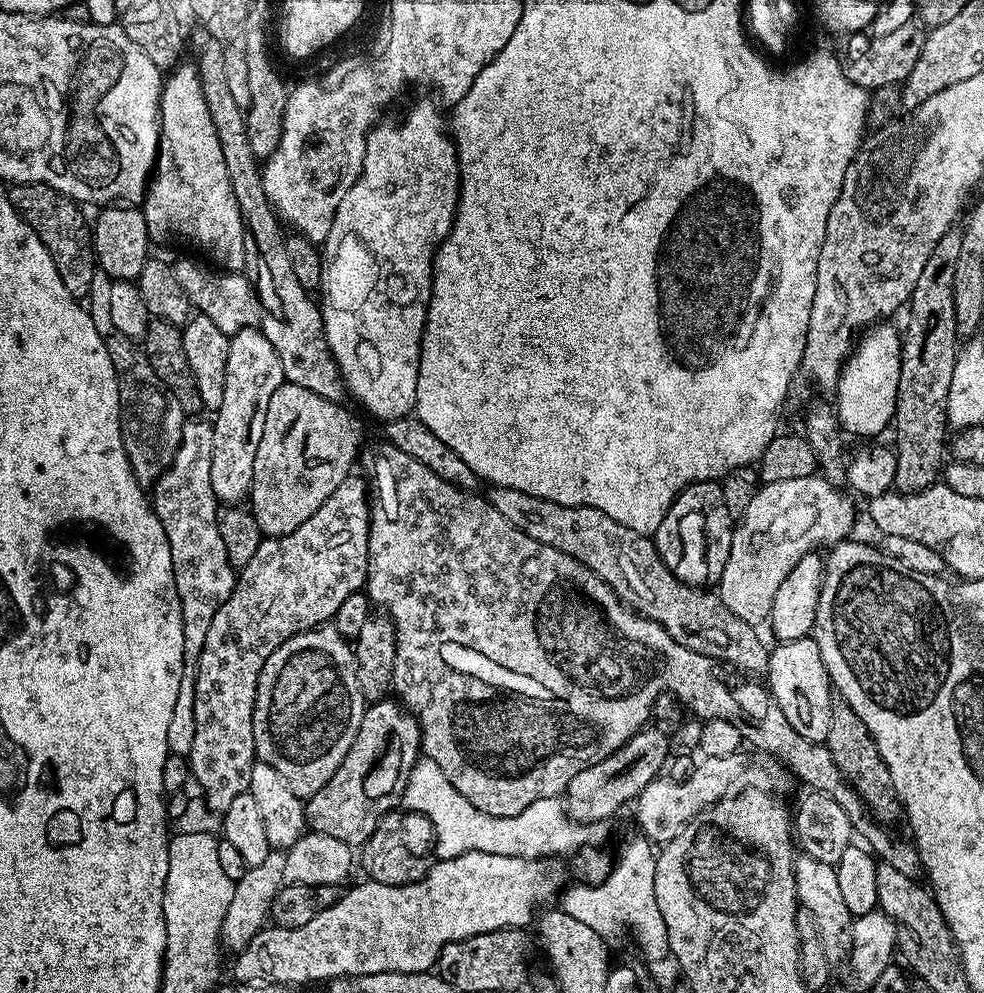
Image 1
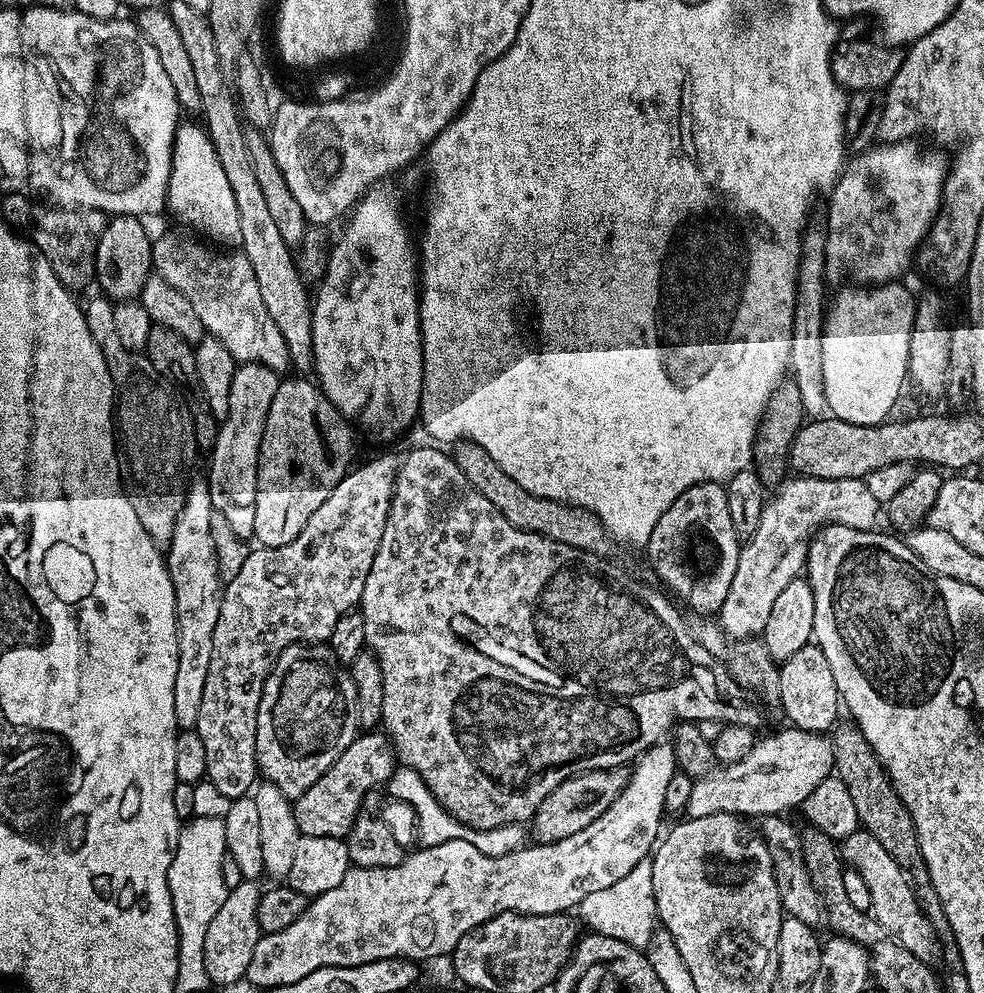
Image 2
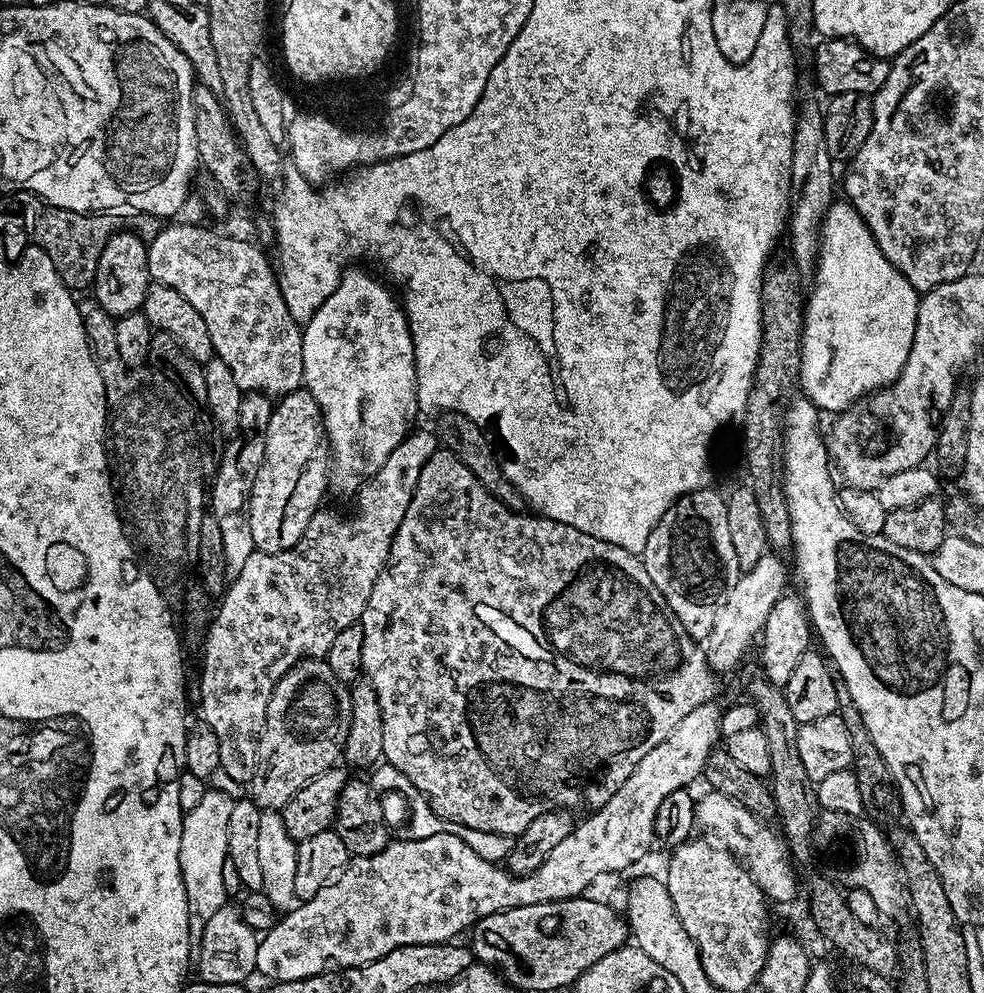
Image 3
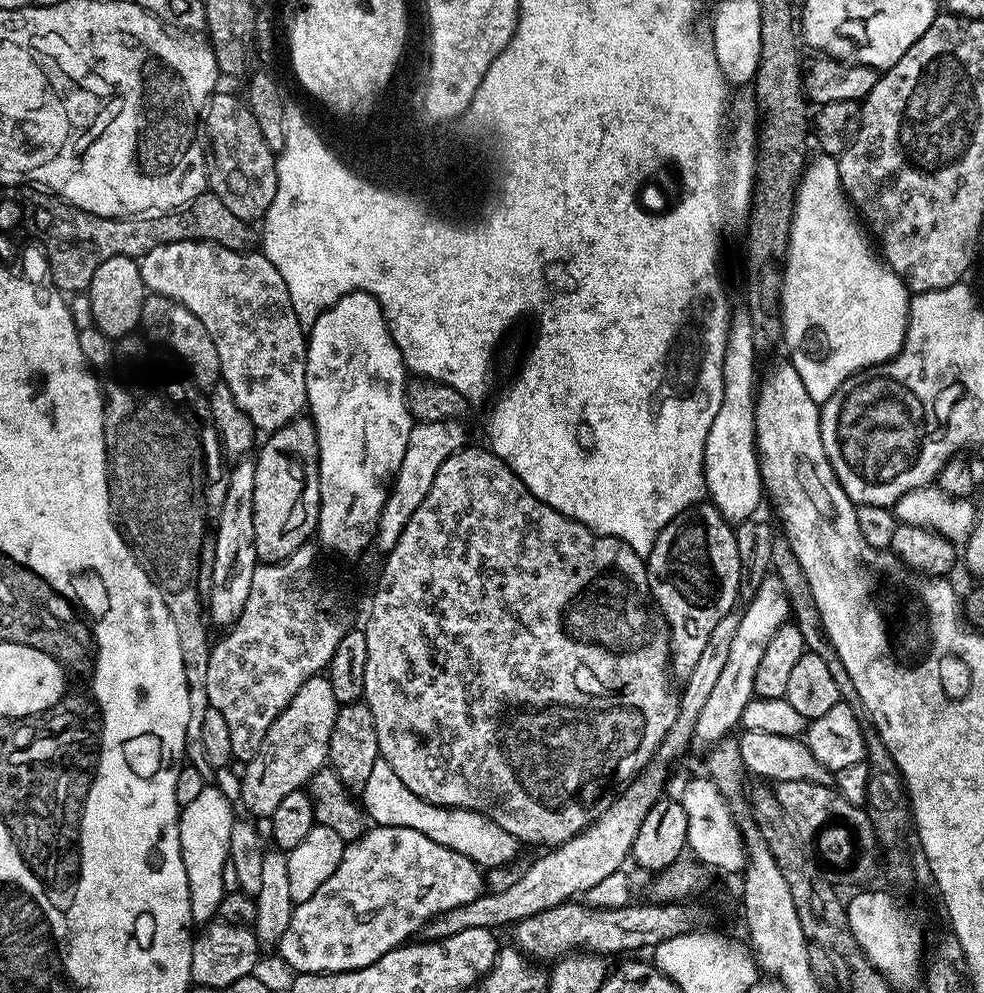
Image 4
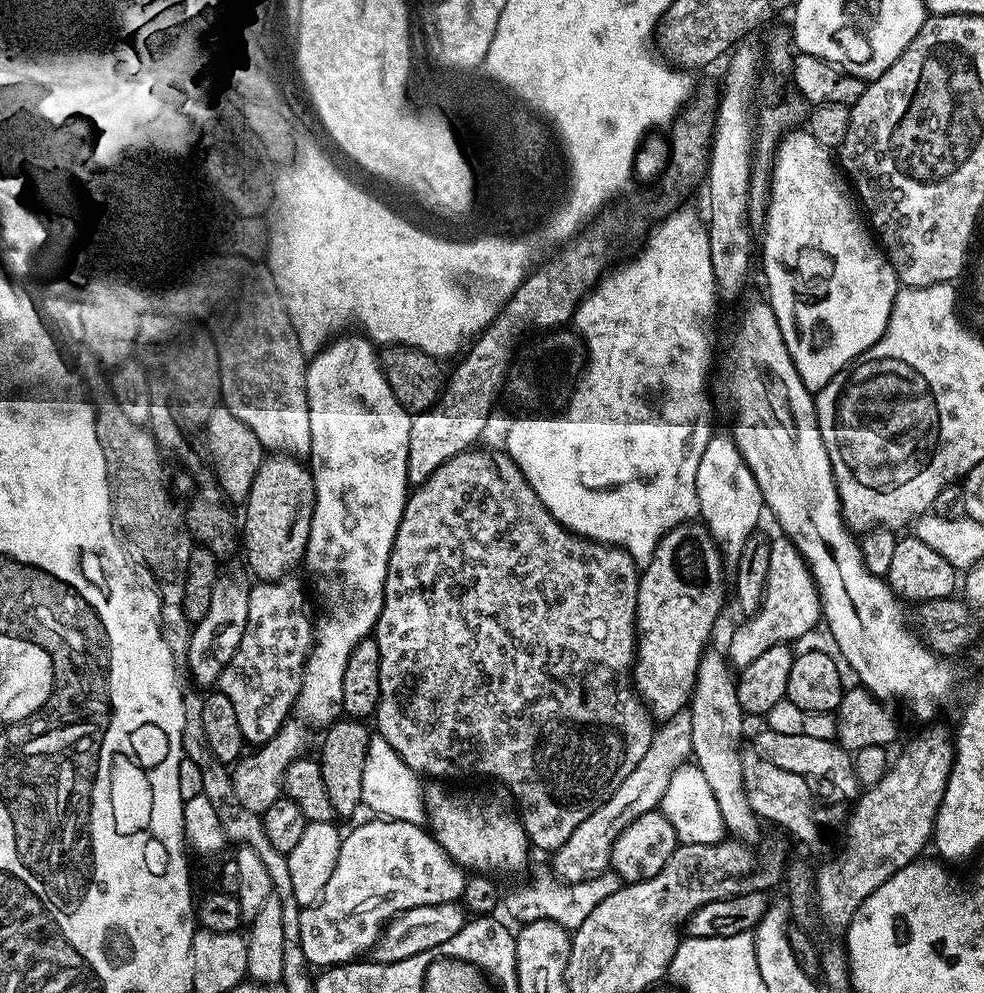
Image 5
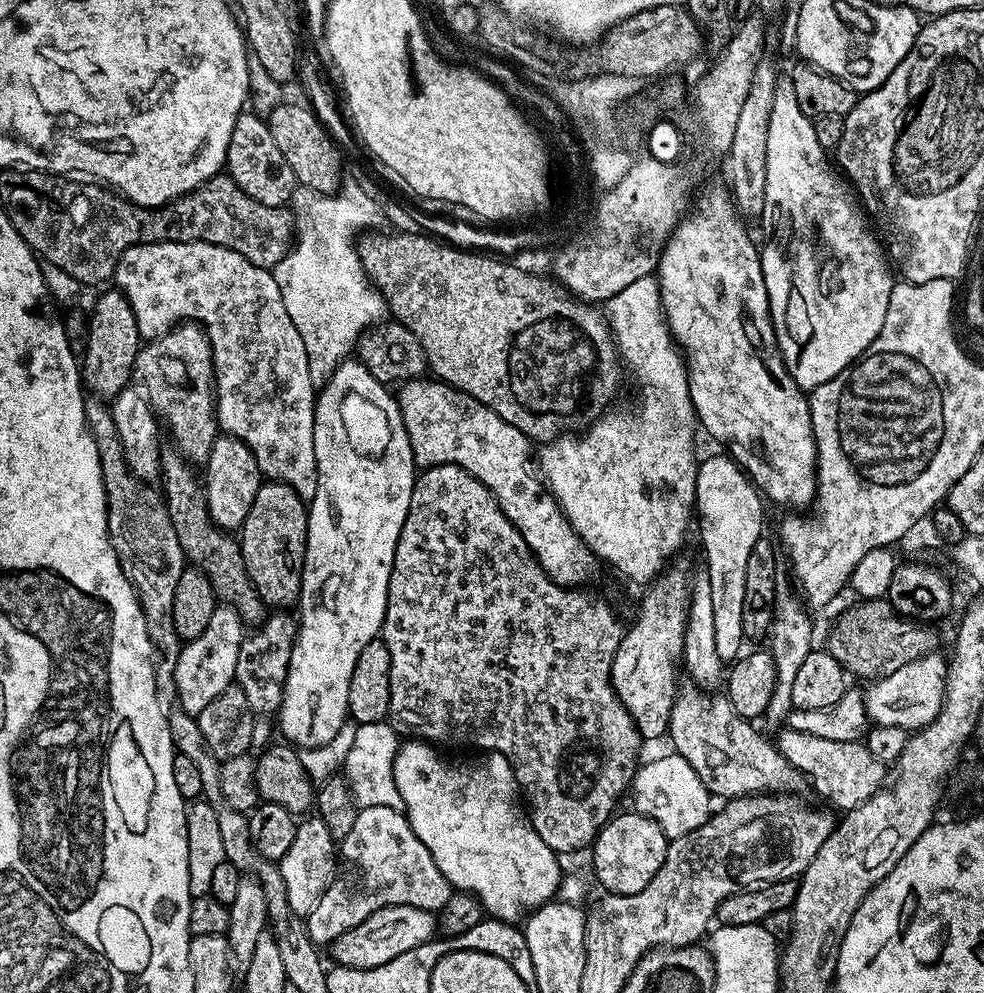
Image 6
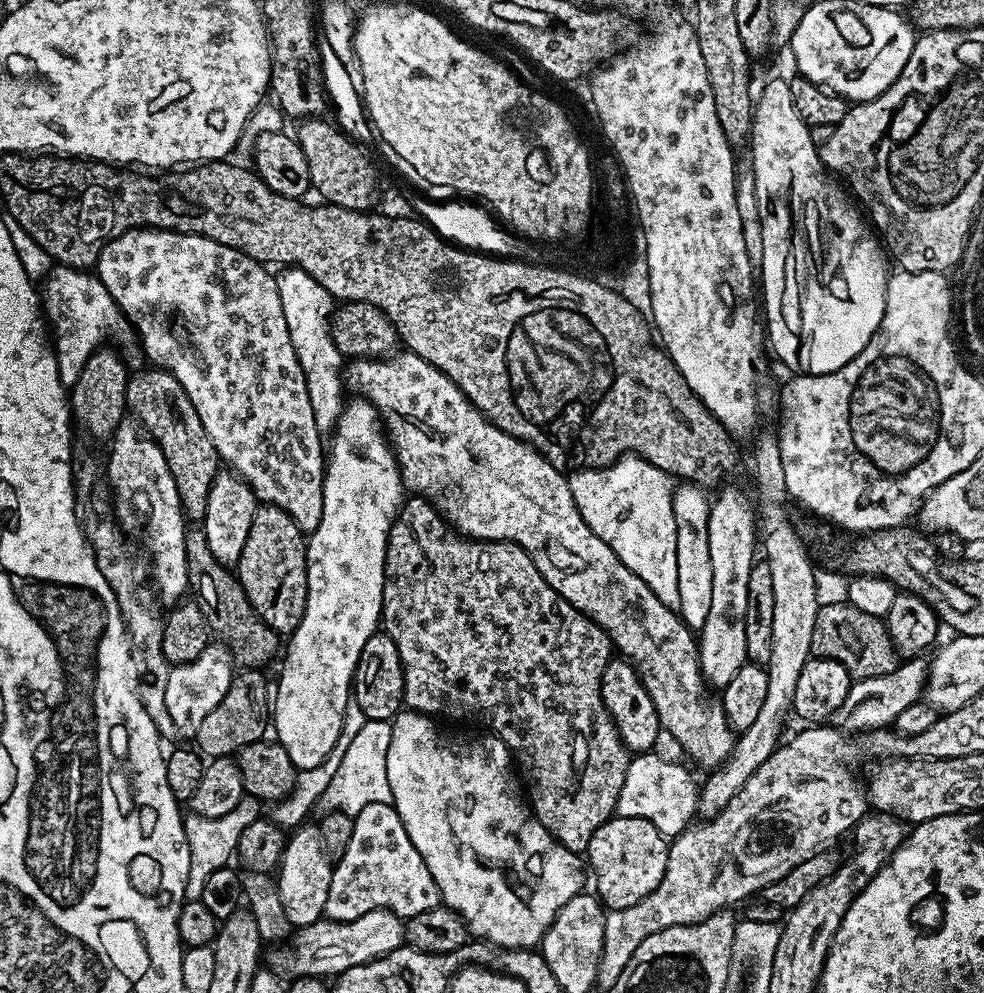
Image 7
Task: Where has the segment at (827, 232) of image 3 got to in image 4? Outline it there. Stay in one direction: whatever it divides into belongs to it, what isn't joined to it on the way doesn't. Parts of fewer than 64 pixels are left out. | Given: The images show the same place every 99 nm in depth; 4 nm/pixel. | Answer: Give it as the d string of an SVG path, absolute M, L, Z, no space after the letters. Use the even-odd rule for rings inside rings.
M816 154L813 160L811 157L807 161L798 177L794 189L788 252L784 256L784 281L780 287L783 343L788 343L788 352L792 355L789 356L790 362L794 370L798 370L802 386L806 386L806 394L810 394L810 398L814 398L814 402L821 406L855 372L893 360L902 350L908 329L910 289L900 275L874 251L861 217L840 185L839 165L835 155Z

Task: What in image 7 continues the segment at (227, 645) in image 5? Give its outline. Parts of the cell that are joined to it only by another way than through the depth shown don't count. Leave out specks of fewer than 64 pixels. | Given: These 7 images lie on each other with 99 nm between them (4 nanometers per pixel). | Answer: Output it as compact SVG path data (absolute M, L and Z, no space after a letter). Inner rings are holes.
M209 642L206 650L185 664L175 665L168 673L166 682L166 710L170 710L170 718L174 718L176 731L182 737L195 738L203 720L210 715L210 710L218 706L226 698L226 690L230 690L230 682L234 675L232 651L223 642Z

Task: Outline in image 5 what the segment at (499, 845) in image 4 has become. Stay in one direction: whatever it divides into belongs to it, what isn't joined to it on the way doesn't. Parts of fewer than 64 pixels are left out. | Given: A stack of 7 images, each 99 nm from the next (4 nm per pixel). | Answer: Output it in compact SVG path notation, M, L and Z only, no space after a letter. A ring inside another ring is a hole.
M376 734L369 739L366 750L366 767L362 770L362 804L365 809L369 808L372 811L369 813L385 820L401 820L402 822L423 825L426 820L424 789L421 777L413 772L410 766L406 766L406 762L402 762L402 758L390 746L390 742L386 742L386 738Z

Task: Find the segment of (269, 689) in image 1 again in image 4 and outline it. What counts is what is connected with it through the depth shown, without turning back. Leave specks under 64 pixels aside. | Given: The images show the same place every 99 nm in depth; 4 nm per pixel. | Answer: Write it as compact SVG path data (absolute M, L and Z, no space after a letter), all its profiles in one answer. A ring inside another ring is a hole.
M327 675L312 676L300 687L282 714L274 718L270 730L266 730L266 738L256 757L243 765L240 800L248 811L245 813L256 818L271 818L286 794L301 791L308 779L328 764L330 734L334 730L337 707Z

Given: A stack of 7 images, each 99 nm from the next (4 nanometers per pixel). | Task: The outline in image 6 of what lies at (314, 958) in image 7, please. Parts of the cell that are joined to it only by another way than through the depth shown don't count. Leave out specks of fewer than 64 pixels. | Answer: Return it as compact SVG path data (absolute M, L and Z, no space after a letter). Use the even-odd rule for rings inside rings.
M391 904L382 910L374 910L366 918L366 922L358 922L354 930L342 934L330 946L330 952L337 965L345 968L373 968L386 966L386 962L394 962L398 954L406 954L406 950L414 950L437 935L438 920L435 915L409 904Z

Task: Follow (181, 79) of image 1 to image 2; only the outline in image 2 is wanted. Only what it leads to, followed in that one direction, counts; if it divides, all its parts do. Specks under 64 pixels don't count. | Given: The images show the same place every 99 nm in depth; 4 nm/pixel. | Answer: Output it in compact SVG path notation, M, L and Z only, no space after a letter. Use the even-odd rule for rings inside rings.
M181 123L172 143L172 169L168 179L167 211L173 212L188 228L193 228L201 237L220 246L236 246L240 242L238 205L234 203L234 190L222 171L222 162L214 150L207 131L199 123Z

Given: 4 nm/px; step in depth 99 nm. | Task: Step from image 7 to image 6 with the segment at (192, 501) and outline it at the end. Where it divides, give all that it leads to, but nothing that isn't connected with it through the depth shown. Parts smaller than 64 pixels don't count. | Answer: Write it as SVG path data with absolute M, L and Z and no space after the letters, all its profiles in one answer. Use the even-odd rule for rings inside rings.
M181 322L166 334L147 341L136 355L132 375L157 417L166 425L167 435L168 432L172 435L176 451L193 465L207 465L218 425L212 347L203 327L195 322Z

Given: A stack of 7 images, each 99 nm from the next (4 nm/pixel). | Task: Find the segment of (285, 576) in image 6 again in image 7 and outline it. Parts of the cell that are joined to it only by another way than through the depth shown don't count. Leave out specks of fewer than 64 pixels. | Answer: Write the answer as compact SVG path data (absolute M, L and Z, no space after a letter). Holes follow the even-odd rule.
M271 506L257 507L254 522L250 526L250 538L246 538L246 546L242 546L242 558L234 566L236 577L240 580L242 590L246 590L246 598L250 598L250 606L281 637L287 638L302 622L302 614L306 614L306 598L308 597L308 554L306 536L292 519Z

